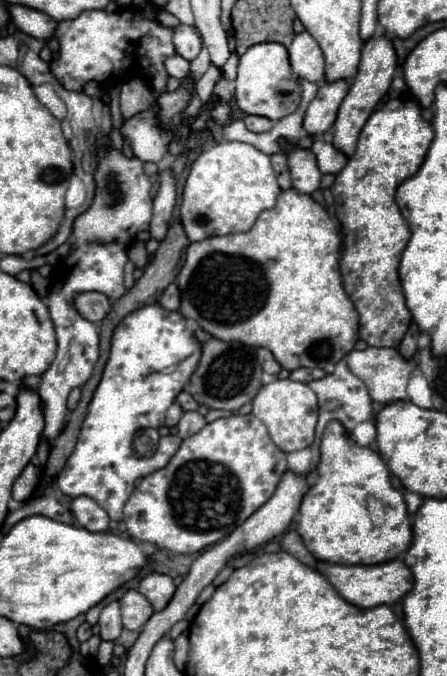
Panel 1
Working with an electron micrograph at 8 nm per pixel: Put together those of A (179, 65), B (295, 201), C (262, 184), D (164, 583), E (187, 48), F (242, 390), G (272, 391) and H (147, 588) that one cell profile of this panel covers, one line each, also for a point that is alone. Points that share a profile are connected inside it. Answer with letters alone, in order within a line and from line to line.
A
B
C
D H
E
F
G

